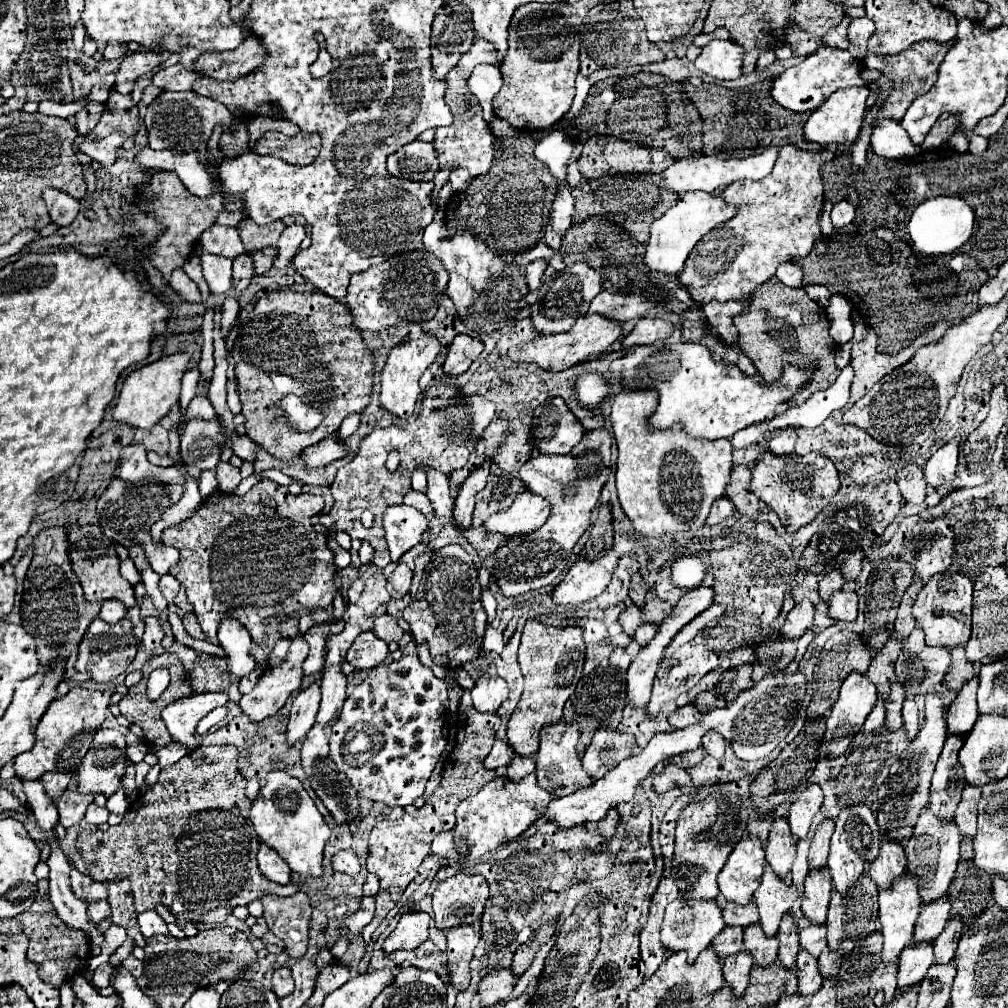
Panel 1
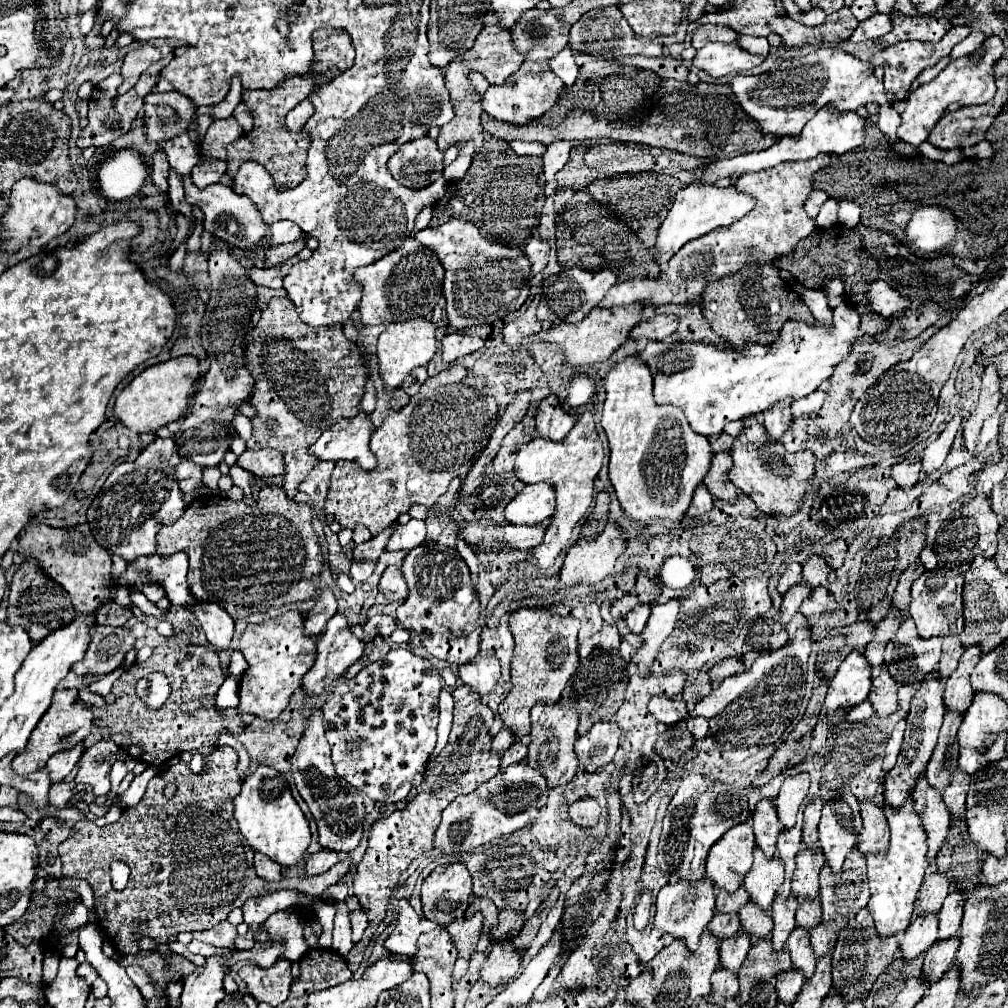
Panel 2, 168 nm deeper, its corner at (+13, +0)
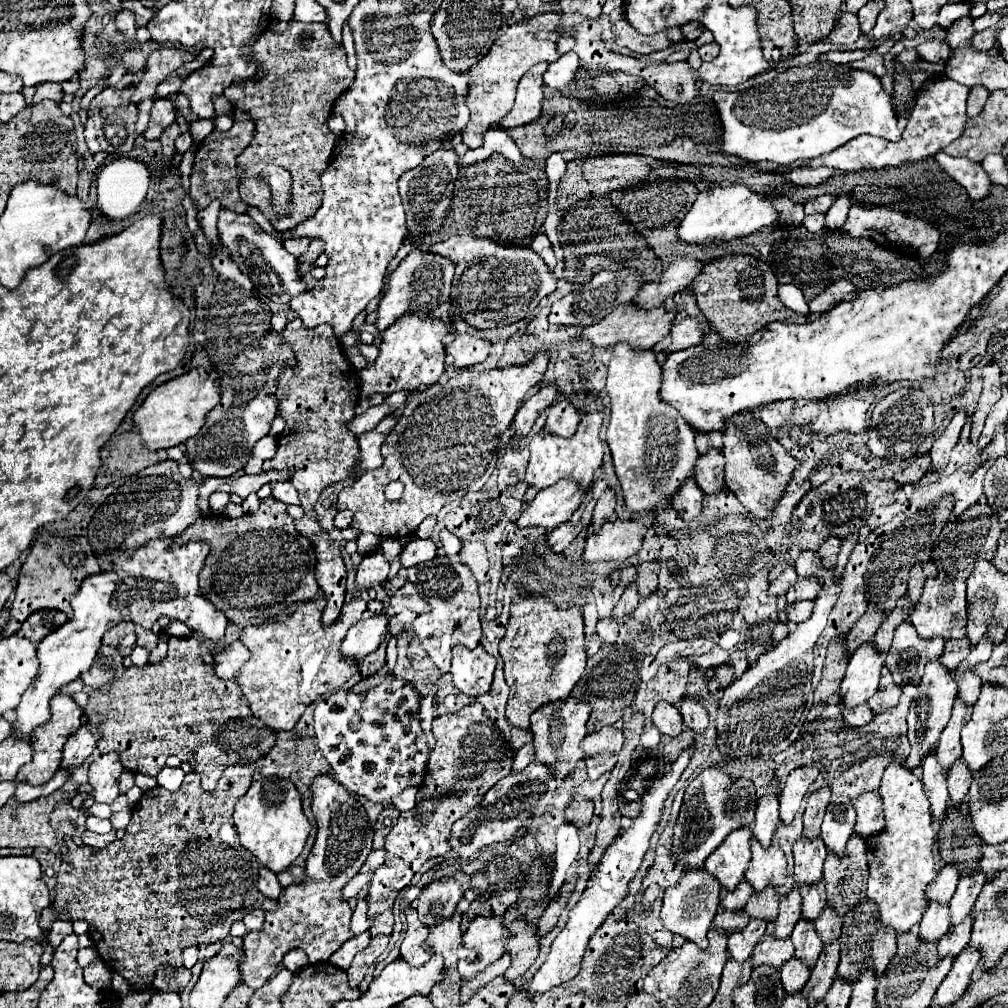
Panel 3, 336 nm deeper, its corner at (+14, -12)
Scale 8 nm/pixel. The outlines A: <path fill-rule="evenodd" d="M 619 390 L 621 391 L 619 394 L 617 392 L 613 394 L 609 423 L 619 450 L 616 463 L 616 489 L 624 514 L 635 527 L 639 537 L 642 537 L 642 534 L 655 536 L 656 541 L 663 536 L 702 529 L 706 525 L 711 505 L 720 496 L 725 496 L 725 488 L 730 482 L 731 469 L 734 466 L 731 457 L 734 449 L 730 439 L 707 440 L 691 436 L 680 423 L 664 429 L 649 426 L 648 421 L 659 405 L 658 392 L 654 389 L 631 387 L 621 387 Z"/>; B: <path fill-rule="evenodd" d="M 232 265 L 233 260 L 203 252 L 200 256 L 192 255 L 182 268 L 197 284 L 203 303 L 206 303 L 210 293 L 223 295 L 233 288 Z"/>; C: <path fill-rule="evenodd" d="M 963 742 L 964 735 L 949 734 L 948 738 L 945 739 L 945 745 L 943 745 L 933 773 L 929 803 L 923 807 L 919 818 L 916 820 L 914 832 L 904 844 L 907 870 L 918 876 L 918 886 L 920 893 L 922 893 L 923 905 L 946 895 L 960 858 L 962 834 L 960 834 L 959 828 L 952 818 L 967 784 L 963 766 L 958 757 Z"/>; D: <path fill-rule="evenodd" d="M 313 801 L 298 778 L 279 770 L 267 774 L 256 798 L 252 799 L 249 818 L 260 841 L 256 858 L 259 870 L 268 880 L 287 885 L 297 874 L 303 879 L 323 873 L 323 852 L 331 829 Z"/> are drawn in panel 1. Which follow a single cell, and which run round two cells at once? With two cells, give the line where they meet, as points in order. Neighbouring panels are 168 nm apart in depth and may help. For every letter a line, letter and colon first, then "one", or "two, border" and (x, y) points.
A: one
B: two, border (200, 256), (202, 276), (210, 292)
C: two, border (929, 804), (929, 808), (936, 815), (951, 819)
D: two, border (260, 843), (266, 843), (287, 864), (293, 876)

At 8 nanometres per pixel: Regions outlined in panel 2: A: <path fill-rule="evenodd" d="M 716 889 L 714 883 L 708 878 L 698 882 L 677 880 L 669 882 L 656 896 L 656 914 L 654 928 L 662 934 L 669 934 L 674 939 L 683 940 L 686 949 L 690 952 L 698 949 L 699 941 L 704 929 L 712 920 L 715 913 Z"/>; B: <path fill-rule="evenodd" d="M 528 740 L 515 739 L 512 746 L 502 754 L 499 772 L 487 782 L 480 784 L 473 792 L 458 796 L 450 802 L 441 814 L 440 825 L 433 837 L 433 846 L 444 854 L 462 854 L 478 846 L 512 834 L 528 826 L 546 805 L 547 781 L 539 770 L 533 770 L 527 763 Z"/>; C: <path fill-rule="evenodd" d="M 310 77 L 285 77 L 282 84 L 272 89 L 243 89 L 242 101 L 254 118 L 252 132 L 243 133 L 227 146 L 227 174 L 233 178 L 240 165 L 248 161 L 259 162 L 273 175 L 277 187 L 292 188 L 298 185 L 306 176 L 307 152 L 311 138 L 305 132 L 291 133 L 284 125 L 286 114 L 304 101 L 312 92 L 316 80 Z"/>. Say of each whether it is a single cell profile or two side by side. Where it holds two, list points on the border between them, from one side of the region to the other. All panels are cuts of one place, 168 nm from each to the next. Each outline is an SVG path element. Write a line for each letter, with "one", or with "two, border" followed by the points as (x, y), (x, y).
A: one
B: two, border (526, 759), (512, 762), (499, 771)
C: one

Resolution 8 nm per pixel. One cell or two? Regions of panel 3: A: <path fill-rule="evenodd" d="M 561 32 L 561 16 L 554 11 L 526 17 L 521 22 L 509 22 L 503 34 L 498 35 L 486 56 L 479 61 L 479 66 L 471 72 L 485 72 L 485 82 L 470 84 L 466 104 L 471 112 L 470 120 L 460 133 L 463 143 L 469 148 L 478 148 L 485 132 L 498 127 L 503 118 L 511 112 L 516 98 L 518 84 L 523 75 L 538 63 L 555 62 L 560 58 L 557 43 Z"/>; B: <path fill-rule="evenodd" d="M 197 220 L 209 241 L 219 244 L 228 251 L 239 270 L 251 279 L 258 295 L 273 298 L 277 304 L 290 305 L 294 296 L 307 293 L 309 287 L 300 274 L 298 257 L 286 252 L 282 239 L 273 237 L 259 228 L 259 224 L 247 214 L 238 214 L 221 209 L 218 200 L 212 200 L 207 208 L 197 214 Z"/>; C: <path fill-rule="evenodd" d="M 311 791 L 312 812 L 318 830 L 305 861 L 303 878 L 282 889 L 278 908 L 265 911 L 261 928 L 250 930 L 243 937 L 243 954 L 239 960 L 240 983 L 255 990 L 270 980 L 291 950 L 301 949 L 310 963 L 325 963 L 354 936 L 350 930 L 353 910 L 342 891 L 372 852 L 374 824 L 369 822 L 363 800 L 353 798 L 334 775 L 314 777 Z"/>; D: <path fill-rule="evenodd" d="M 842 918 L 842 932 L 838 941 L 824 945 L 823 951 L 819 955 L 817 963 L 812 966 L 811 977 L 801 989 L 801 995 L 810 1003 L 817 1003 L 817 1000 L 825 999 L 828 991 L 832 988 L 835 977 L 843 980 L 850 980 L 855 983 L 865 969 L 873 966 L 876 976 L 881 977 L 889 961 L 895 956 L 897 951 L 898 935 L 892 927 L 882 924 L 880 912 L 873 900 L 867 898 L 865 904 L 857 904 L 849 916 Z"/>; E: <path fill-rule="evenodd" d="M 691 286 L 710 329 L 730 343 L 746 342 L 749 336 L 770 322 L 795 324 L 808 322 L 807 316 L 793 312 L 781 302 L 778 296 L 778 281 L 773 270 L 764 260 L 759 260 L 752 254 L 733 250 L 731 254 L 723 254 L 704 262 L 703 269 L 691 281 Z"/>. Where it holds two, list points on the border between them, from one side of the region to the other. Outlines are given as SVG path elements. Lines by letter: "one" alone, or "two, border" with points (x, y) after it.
A: one
B: two, border (220, 208), (216, 225), (218, 242)
C: one
D: two, border (838, 940), (840, 949), (835, 971), (836, 976)
E: one

